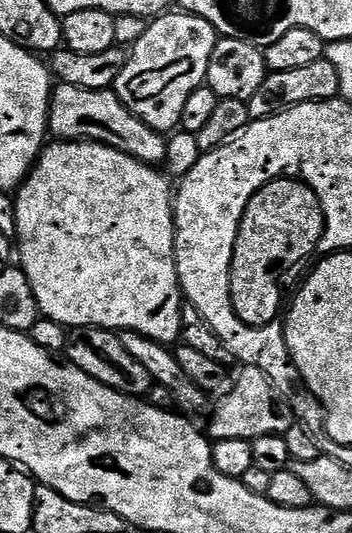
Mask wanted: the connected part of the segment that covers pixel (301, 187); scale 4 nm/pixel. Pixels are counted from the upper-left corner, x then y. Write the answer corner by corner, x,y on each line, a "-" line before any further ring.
282,177
265,184
239,216
227,288
234,316
250,328
259,328
277,321
282,302
280,282
284,274
317,253
326,215
310,187
295,177

